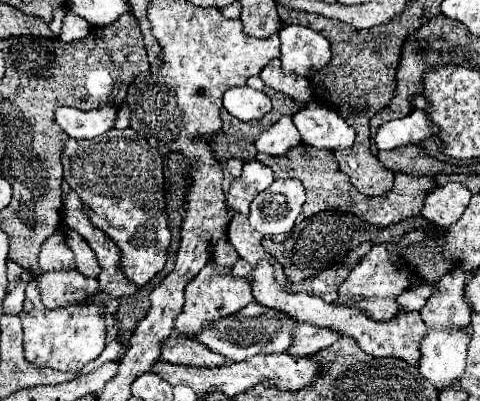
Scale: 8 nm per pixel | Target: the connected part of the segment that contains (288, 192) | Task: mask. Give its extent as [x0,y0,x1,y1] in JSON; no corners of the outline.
[250,180,306,236]

